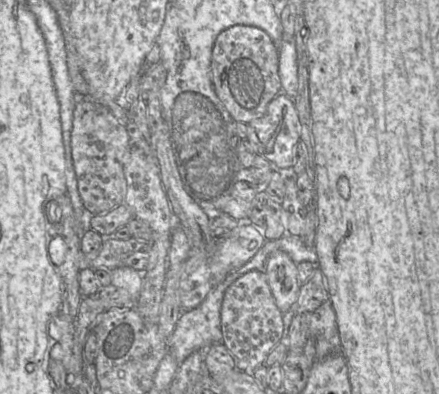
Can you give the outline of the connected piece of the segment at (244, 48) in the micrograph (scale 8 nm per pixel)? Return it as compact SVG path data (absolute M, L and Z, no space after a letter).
M235 25L222 31L215 41L211 62L216 94L236 122L248 124L261 117L268 104L282 92L279 48L258 27Z

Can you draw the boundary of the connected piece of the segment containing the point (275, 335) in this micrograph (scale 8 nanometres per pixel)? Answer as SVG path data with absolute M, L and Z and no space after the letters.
M251 270L225 291L221 307L222 342L232 354L236 369L252 372L264 364L283 334L283 313L278 309L263 270Z

